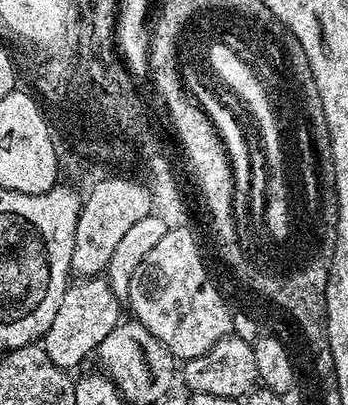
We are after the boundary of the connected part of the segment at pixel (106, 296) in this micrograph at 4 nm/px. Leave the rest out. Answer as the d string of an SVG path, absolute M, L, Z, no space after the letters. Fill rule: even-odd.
M102 276L79 279L68 284L61 299L61 307L57 307L57 315L53 315L53 323L49 323L49 331L45 331L41 338L45 355L49 355L49 359L53 359L57 367L75 371L90 353L92 356L98 350L101 339L105 339L109 331L119 326L119 305L120 298L115 296L115 292Z

